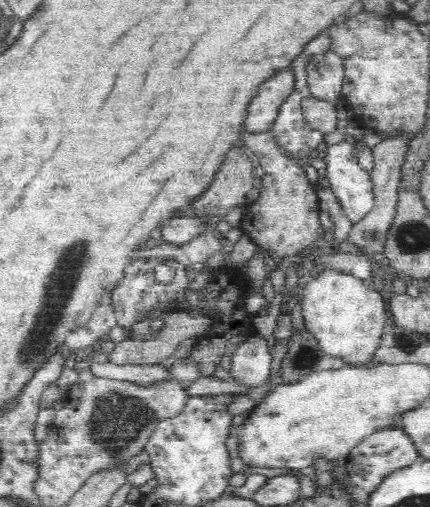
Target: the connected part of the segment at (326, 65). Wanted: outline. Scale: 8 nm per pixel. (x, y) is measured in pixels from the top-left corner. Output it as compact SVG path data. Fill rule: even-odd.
M327 51L307 65L307 85L310 95L333 104L343 100L341 87L344 79L344 67L341 57L333 51Z

